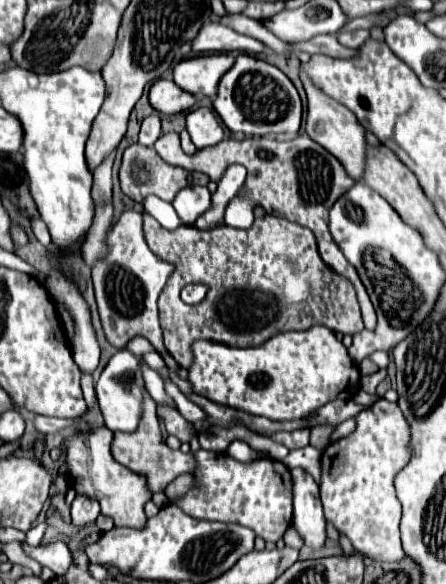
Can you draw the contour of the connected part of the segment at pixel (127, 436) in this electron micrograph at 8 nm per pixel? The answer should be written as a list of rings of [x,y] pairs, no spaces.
[[[145,393],[145,403],[143,403],[143,421],[139,423],[139,429],[135,433],[115,433],[113,457],[123,467],[131,469],[133,473],[143,475],[147,479],[147,487],[151,489],[151,493],[163,491],[165,485],[171,483],[181,473],[195,471],[195,463],[197,463],[191,453],[185,455],[181,451],[173,451],[165,445],[163,435],[161,435],[161,427],[159,427],[159,419],[155,413],[155,403],[147,393]]]

